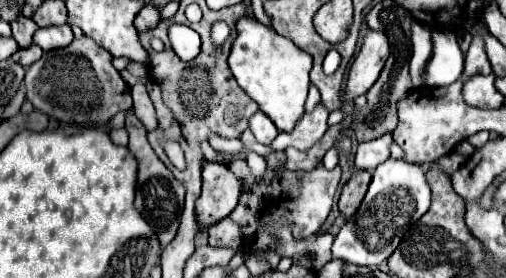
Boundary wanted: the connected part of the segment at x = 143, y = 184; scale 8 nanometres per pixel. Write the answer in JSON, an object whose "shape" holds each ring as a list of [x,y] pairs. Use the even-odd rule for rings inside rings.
{"shape":[[[133,113],[127,115],[127,125],[125,127],[129,131],[129,145],[127,145],[127,149],[137,159],[137,165],[139,165],[137,167],[135,207],[145,217],[145,221],[151,225],[151,229],[155,231],[161,247],[167,247],[167,243],[173,241],[173,237],[177,233],[177,227],[179,227],[179,219],[181,219],[181,211],[183,211],[183,199],[185,199],[185,187],[159,161],[159,157],[155,155],[155,151],[151,149],[151,145],[147,141],[147,129],[143,127],[143,123]]]}

